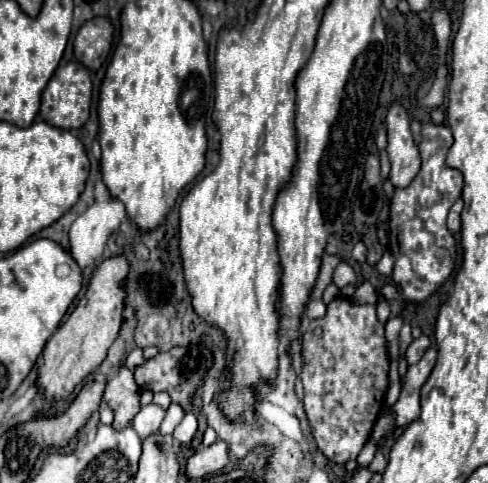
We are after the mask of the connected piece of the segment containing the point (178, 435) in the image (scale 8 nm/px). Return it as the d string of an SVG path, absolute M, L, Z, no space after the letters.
M188 411L188 413L184 415L184 419L180 421L180 425L174 429L174 439L176 439L178 443L182 443L182 445L188 445L188 443L192 441L192 437L194 437L196 429L198 429L196 415L194 415L192 411Z

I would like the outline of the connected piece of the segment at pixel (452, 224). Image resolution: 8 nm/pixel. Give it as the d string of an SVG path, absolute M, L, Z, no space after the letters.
M458 199L458 201L452 205L450 213L448 213L448 229L450 229L452 233L458 233L458 231L460 231L460 211L462 211L462 199Z

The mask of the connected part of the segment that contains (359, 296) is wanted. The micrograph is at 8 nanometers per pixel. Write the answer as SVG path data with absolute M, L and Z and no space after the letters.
M370 283L358 285L358 289L352 297L352 301L356 301L356 303L374 303L374 305L378 303L378 299L380 299L380 295L374 291L374 287Z

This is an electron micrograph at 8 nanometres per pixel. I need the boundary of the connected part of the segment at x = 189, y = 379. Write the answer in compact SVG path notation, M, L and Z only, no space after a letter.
M192 343L188 347L172 347L170 351L158 353L156 357L144 361L140 367L134 369L134 377L136 377L136 383L140 385L140 389L166 391L166 393L170 393L174 403L186 407L186 405L190 405L194 393L202 385L204 375L212 369L212 365L214 365L212 351L206 345Z

